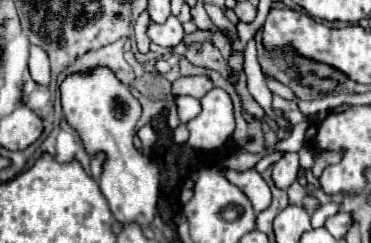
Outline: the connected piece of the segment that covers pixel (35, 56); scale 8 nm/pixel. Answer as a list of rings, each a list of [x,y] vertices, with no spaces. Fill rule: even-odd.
[[[30,47],[30,75],[38,85],[50,83],[50,61],[40,47]]]

